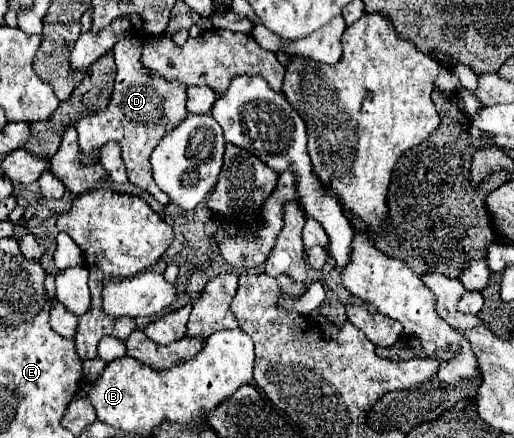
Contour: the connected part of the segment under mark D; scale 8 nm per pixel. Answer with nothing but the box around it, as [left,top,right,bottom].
[77,37,187,205]

